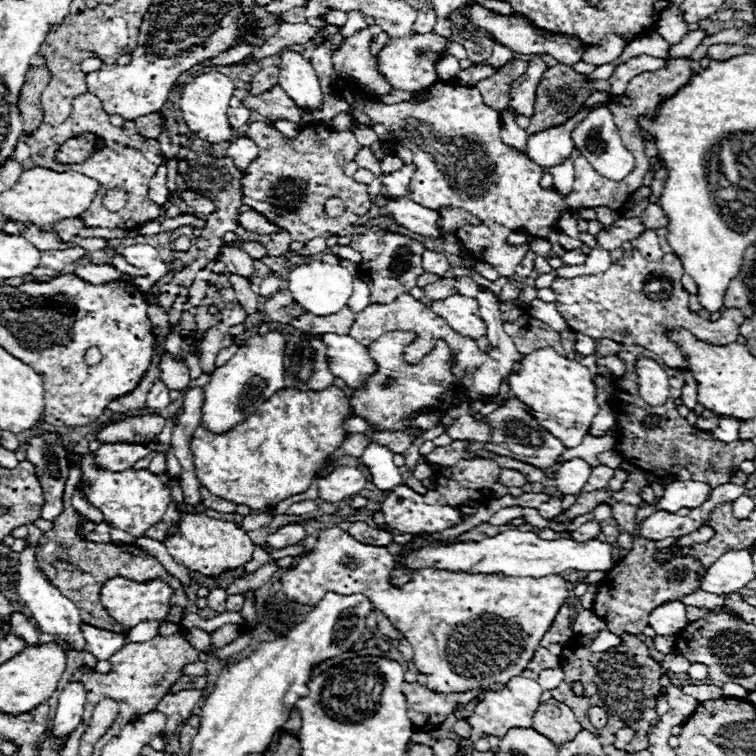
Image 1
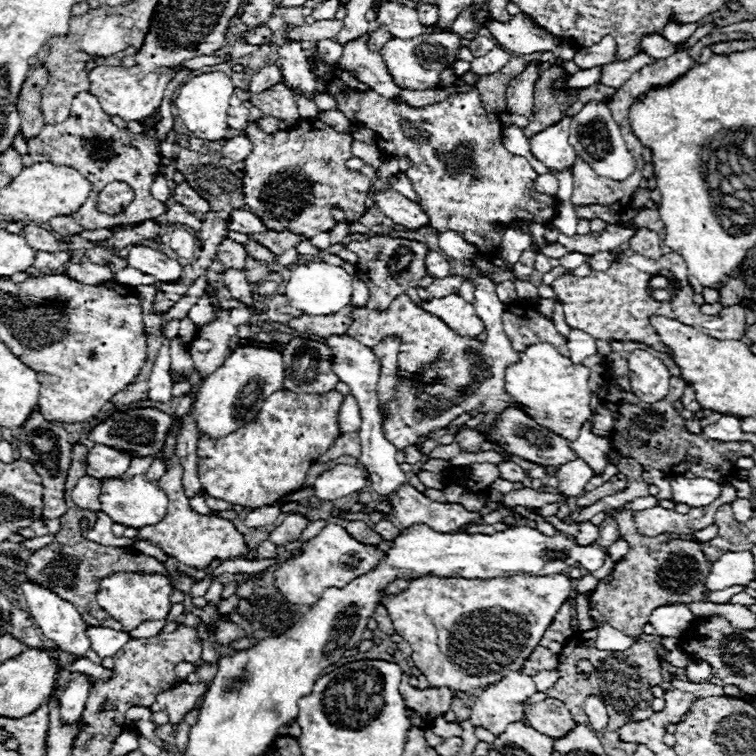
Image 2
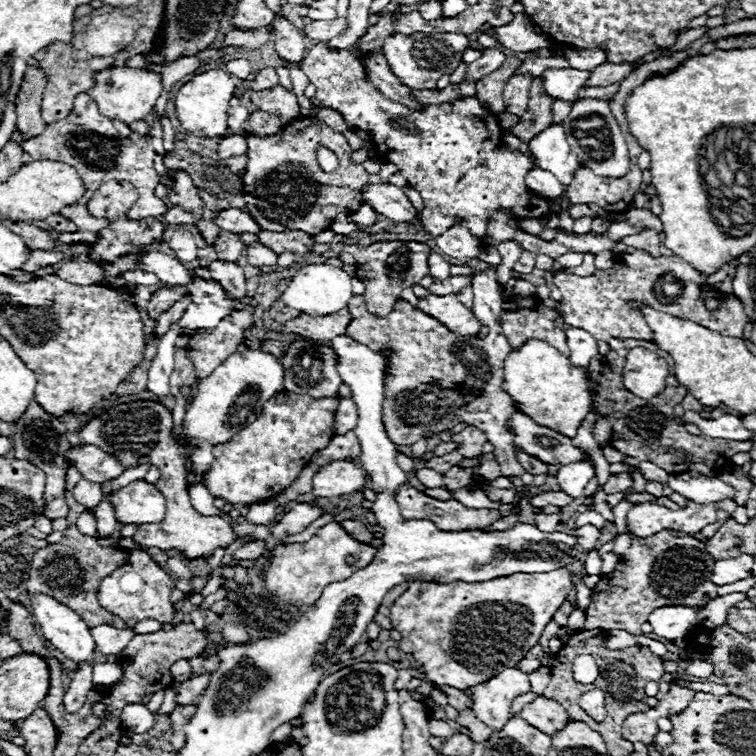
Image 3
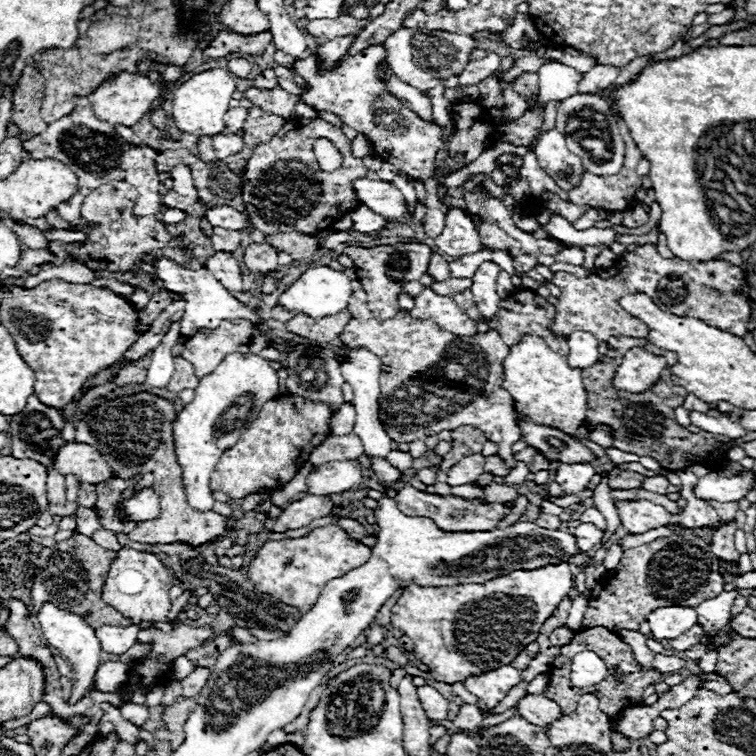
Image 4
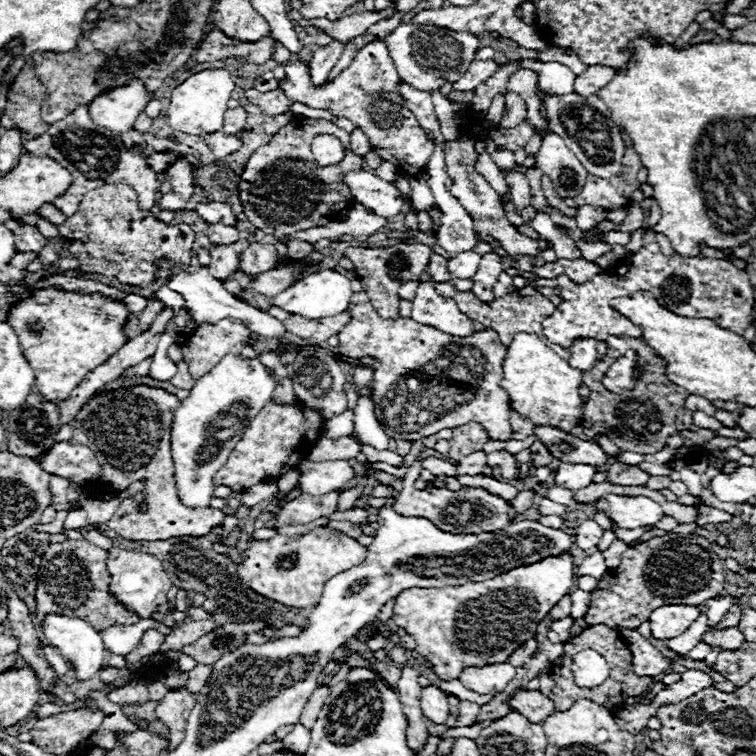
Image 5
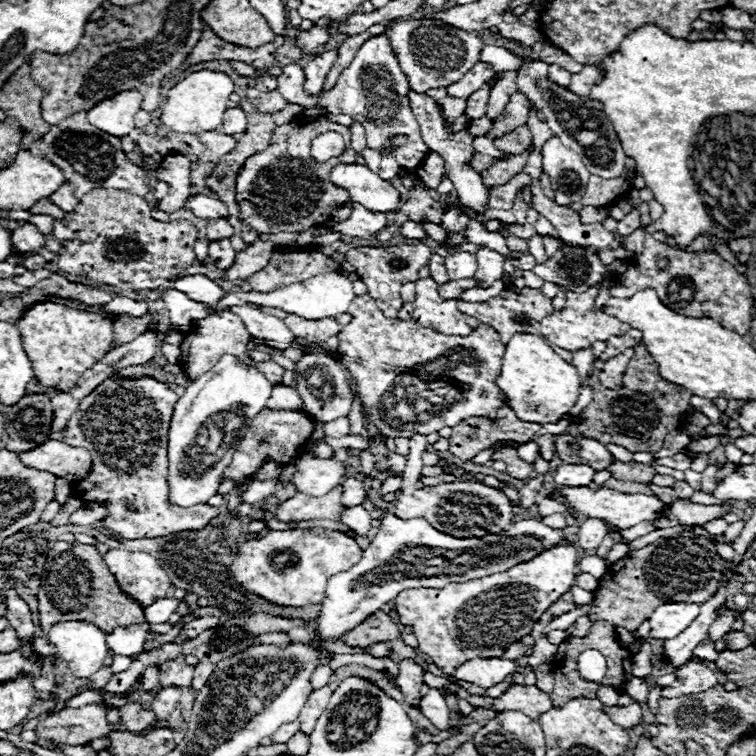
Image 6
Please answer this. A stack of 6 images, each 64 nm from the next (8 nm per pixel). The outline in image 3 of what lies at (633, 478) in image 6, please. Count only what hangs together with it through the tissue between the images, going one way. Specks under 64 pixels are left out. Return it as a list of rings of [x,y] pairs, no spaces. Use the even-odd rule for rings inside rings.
[[[622,472],[622,474],[612,474],[612,476],[608,478],[608,482],[602,486],[602,490],[604,490],[606,494],[616,494],[616,492],[624,492],[624,490],[628,490],[630,486],[632,486],[632,478],[630,478],[630,474]]]

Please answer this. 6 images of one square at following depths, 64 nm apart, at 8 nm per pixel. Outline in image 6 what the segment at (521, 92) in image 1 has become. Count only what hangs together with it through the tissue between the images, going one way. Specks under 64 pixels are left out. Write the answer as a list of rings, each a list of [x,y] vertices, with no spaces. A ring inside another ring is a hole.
[[[520,92],[512,94],[508,104],[506,104],[506,110],[502,116],[498,116],[498,120],[492,124],[492,130],[486,134],[488,138],[498,138],[506,132],[512,132],[514,128],[526,124],[528,120],[528,112],[530,112],[530,102],[526,100],[526,96],[522,96]]]

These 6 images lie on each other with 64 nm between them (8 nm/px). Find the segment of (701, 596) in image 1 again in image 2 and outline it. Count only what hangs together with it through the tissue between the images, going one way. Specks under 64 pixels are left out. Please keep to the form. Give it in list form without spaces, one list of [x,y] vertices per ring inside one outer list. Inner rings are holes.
[[[732,586],[732,588],[726,588],[726,590],[720,590],[720,592],[710,592],[710,594],[706,594],[706,602],[712,602],[712,604],[724,604],[724,602],[728,602],[734,594],[738,594],[738,592],[742,592],[744,590],[744,586]]]

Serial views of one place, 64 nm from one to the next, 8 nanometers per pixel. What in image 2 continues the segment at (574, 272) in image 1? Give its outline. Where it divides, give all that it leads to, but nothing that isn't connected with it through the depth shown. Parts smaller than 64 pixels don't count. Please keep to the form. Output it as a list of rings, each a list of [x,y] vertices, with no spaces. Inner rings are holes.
[[[594,252],[590,256],[590,270],[592,272],[604,272],[612,266],[614,262],[614,256],[610,252]]]

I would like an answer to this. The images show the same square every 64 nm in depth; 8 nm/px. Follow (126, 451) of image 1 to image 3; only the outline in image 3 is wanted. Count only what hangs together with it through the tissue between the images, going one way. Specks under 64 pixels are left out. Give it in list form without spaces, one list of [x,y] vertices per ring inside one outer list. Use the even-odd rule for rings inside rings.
[[[72,446],[66,458],[70,460],[70,466],[76,466],[82,478],[90,482],[106,482],[124,472],[120,462],[112,454],[96,446]]]

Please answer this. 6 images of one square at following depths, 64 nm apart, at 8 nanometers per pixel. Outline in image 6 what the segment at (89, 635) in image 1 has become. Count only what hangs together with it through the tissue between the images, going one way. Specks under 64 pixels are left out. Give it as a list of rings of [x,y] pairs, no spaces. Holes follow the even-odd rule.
[[[132,624],[132,626],[120,626],[114,628],[114,632],[106,634],[106,644],[114,654],[122,656],[134,656],[142,652],[146,634],[150,632],[150,624]]]

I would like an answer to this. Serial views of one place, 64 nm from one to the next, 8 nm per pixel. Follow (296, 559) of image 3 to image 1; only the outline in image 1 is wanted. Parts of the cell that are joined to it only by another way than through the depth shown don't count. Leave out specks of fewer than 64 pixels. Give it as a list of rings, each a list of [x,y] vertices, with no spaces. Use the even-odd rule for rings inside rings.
[[[338,526],[320,532],[314,548],[282,576],[284,594],[298,604],[318,604],[326,592],[338,594],[364,594],[374,610],[382,612],[396,630],[412,644],[414,656],[426,656],[426,660],[412,660],[418,672],[428,676],[428,688],[434,692],[466,692],[474,688],[490,688],[494,684],[506,684],[510,678],[522,674],[530,656],[540,646],[542,636],[554,622],[560,606],[568,598],[568,582],[558,576],[522,578],[504,574],[470,574],[470,572],[444,572],[438,568],[420,568],[412,574],[410,582],[392,586],[390,578],[396,568],[394,556],[384,546],[370,546],[354,540]],[[434,656],[462,656],[462,660],[434,660]]]

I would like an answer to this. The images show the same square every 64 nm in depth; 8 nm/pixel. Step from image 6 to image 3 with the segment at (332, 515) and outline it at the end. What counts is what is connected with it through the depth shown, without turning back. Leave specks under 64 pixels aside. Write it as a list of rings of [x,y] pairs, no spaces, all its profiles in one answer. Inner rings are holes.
[[[292,504],[292,508],[288,512],[284,512],[280,516],[280,520],[274,524],[272,528],[272,536],[274,538],[282,538],[282,536],[290,536],[290,534],[298,534],[302,532],[308,524],[312,524],[316,518],[320,518],[320,510],[312,508],[312,504]]]

